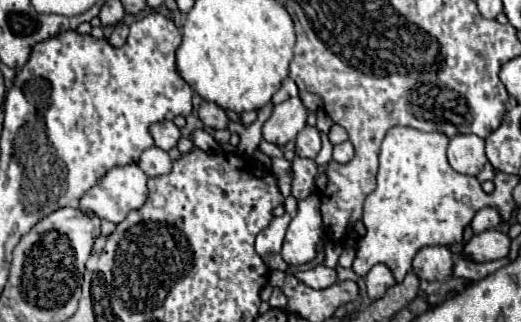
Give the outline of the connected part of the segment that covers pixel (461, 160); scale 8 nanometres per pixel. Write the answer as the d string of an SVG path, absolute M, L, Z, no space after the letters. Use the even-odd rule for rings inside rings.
M459 134L451 138L447 158L453 170L469 176L477 176L487 162L485 140L475 134Z

